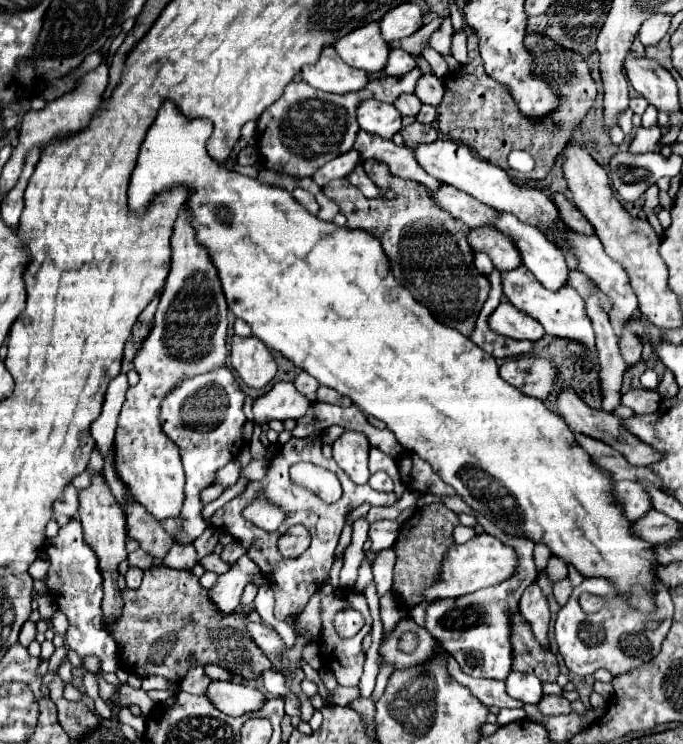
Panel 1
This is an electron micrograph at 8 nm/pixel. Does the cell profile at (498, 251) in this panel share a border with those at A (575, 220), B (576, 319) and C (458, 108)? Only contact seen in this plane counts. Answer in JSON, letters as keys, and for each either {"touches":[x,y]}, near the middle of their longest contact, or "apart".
{"A":"apart","B":{"touches":[512,269]},"C":"apart"}

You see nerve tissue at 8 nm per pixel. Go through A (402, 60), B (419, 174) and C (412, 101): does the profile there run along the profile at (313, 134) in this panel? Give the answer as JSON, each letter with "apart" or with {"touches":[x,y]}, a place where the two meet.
{"A":{"touches":[401,75]},"B":{"touches":[355,139]},"C":{"touches":[401,95]}}

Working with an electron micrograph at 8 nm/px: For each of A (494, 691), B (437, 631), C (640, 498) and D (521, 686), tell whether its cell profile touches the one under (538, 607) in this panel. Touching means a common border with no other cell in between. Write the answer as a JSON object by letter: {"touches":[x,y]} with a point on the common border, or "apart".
{"A":"apart","B":{"touches":[520,598]},"C":"apart","D":"apart"}

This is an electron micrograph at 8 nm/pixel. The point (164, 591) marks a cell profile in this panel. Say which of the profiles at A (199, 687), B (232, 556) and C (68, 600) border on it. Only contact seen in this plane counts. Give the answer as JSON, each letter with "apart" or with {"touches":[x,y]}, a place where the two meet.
{"A":{"touches":[188,670]},"B":"apart","C":{"touches":[116,645]}}

